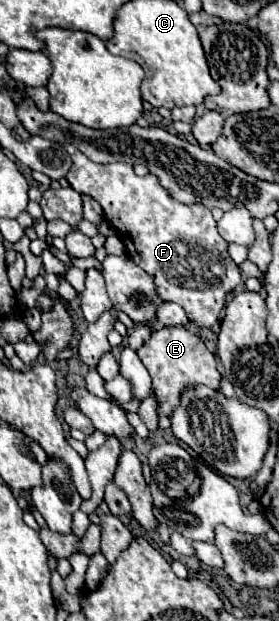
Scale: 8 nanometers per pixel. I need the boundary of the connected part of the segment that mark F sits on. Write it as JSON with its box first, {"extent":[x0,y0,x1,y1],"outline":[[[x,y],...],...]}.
{"extent":[65,144,241,328],"outline":[[[65,144],[65,150],[69,152],[69,156],[73,160],[73,168],[69,170],[69,174],[65,178],[77,192],[91,194],[101,204],[105,220],[111,224],[111,228],[123,240],[127,256],[153,278],[157,296],[161,296],[163,300],[177,302],[189,316],[189,322],[199,328],[211,328],[215,322],[219,322],[227,294],[233,292],[241,284],[241,272],[239,272],[239,266],[229,258],[227,242],[219,236],[217,222],[213,220],[209,208],[205,208],[201,204],[185,206],[181,202],[175,202],[169,196],[169,192],[165,188],[161,188],[159,180],[153,174],[139,178],[139,176],[135,176],[131,164],[91,162],[73,144]]]}

